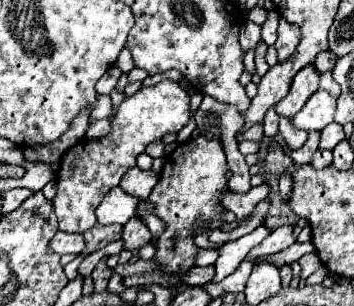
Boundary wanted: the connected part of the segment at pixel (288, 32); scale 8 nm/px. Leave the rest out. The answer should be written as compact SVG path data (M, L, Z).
M281 18L279 30L277 30L277 42L275 42L275 48L279 52L279 62L285 62L287 58L293 56L293 52L299 46L299 38L301 38L299 28L291 26L285 18Z

